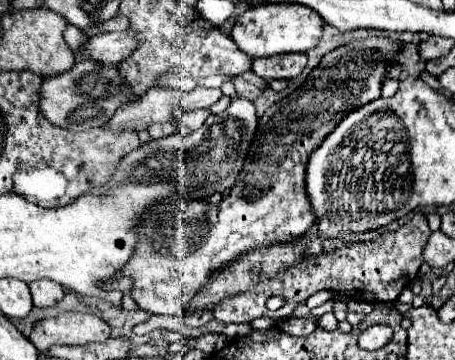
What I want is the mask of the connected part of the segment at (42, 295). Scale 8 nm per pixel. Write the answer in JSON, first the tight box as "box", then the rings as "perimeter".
{"box":[30,278,64,308],"perimeter":[[[48,278],[30,282],[30,292],[32,292],[34,306],[38,306],[38,308],[50,308],[50,306],[58,304],[64,296],[62,286],[54,280],[48,280]]]}

